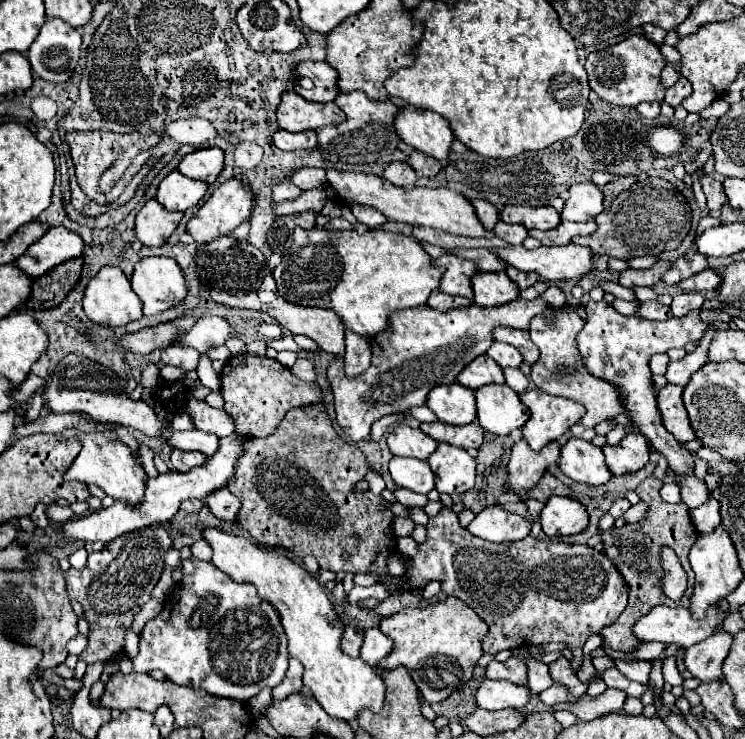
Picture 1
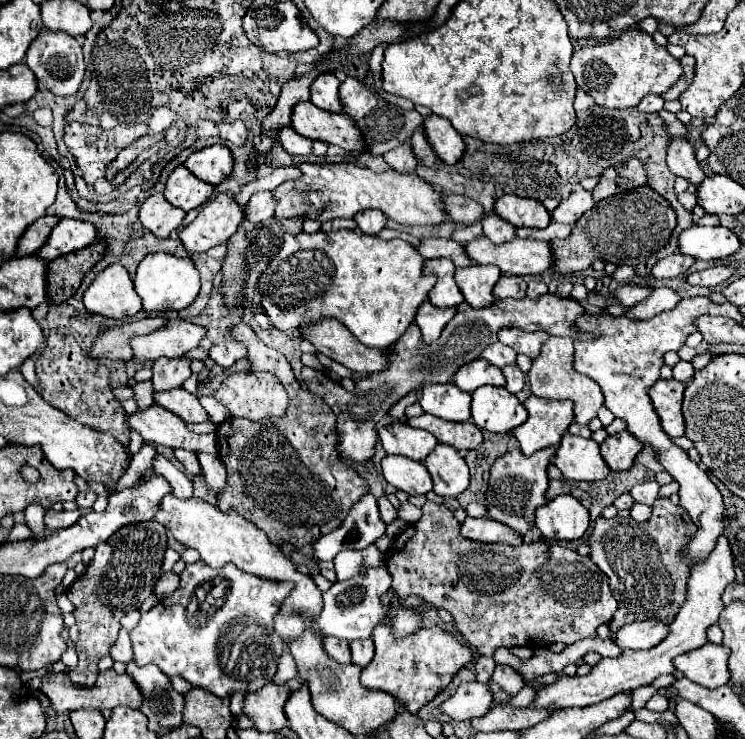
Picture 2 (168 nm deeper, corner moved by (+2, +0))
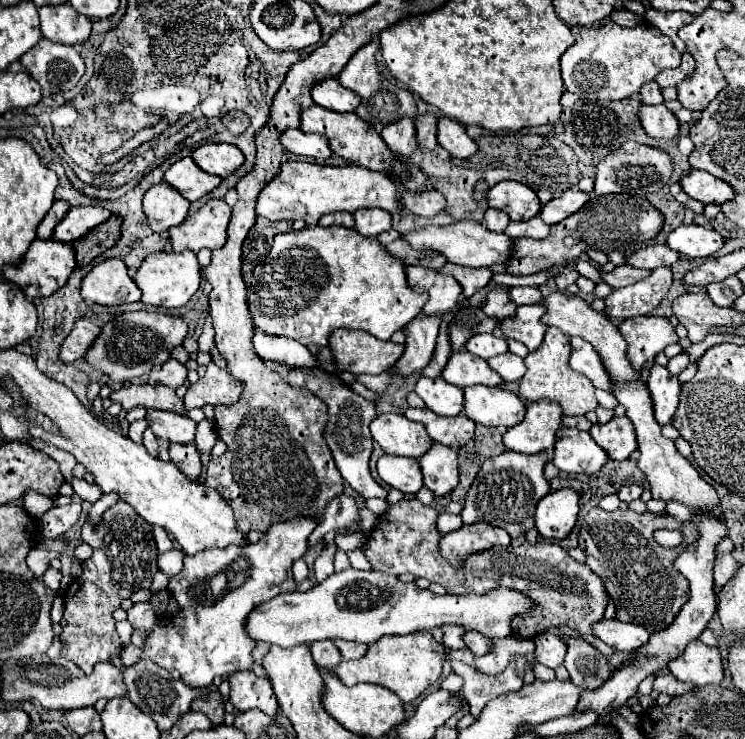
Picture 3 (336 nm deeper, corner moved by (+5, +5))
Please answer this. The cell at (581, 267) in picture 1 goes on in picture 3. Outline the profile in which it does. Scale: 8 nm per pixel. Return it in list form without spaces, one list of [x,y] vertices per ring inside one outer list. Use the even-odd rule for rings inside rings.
[[[459,221],[459,223],[447,225],[447,227],[429,225],[429,227],[423,227],[417,231],[409,231],[403,237],[419,251],[423,251],[423,249],[439,251],[447,257],[447,261],[465,265],[465,267],[491,267],[493,263],[507,263],[513,255],[513,241],[515,241],[505,233],[489,231],[479,221]]]

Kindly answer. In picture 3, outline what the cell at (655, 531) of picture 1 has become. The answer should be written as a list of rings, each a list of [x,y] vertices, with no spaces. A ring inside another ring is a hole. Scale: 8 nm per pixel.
[[[593,507],[585,519],[583,525],[579,529],[579,547],[585,551],[587,559],[585,563],[605,581],[605,589],[611,597],[611,601],[615,603],[615,619],[619,621],[627,621],[627,623],[639,623],[645,625],[647,629],[651,629],[651,633],[657,633],[665,627],[671,625],[671,621],[677,617],[677,613],[681,611],[681,607],[687,603],[689,599],[689,581],[687,577],[683,577],[679,571],[673,569],[673,559],[677,557],[681,547],[663,547],[655,541],[653,533],[657,529],[677,529],[683,533],[683,547],[697,541],[697,527],[695,523],[681,523],[675,517],[667,515],[667,513],[635,513],[631,509],[617,509],[617,511],[603,511],[599,507]]]

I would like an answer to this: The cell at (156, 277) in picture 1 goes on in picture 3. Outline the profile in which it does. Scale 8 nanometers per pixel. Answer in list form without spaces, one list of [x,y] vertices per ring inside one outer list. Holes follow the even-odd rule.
[[[161,251],[161,253],[147,255],[147,259],[141,263],[137,275],[133,277],[133,281],[143,291],[141,301],[145,305],[173,309],[173,307],[183,307],[197,293],[199,283],[201,283],[201,269],[199,269],[199,263],[197,263],[197,257],[193,251],[181,251],[181,253]]]

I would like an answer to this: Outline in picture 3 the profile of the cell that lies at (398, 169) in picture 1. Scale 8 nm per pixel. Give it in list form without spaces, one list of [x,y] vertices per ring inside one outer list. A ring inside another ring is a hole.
[[[399,119],[397,123],[387,125],[381,131],[381,137],[387,143],[387,147],[391,147],[391,151],[395,151],[395,155],[411,157],[417,149],[413,119]]]

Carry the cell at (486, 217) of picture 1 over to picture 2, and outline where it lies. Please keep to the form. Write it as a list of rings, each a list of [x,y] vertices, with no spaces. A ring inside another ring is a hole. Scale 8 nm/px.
[[[442,196],[442,204],[444,204],[444,212],[460,224],[474,224],[478,220],[484,218],[484,212],[480,208],[480,204],[476,204],[474,200],[466,198],[466,196]]]

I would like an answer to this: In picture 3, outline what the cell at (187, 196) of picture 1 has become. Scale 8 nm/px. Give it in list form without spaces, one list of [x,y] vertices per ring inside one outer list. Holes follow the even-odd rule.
[[[183,157],[165,171],[165,181],[193,203],[213,191],[221,183],[221,177],[203,173],[191,157]]]

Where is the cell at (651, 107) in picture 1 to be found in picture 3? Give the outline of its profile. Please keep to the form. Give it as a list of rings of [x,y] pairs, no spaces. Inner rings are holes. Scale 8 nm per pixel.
[[[655,81],[643,85],[639,93],[641,93],[641,101],[643,101],[645,105],[661,105],[661,103],[663,103],[661,89],[659,89],[659,85],[657,85]]]

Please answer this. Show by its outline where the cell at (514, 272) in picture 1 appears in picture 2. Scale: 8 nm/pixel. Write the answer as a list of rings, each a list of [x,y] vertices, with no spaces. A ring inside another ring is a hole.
[[[500,276],[492,294],[494,294],[496,300],[524,298],[526,296],[526,280],[520,278],[520,276]]]

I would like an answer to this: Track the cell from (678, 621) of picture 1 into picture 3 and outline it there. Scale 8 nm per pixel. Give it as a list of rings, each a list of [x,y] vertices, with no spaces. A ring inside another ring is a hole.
[[[601,619],[599,623],[593,625],[593,635],[613,649],[635,651],[649,641],[651,631],[635,623],[623,623],[617,619]]]

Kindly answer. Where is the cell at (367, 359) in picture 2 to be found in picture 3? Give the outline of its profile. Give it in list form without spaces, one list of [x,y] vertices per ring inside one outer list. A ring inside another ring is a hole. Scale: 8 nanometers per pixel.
[[[335,329],[329,335],[333,359],[343,369],[353,373],[379,375],[387,371],[403,353],[403,345],[375,339],[365,331]]]

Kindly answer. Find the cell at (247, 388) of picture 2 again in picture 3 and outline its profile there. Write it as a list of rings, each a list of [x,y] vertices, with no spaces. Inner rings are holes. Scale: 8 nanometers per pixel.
[[[213,361],[207,365],[207,371],[203,377],[199,377],[197,383],[187,387],[187,393],[183,397],[185,409],[203,407],[203,405],[231,405],[239,401],[239,395],[243,393],[243,383],[235,379],[227,369],[217,367]]]

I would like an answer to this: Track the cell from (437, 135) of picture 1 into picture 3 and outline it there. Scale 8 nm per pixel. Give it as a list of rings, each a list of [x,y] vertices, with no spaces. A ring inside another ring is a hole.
[[[449,117],[437,119],[437,141],[455,159],[467,159],[477,151],[477,145],[465,133],[465,127]]]

